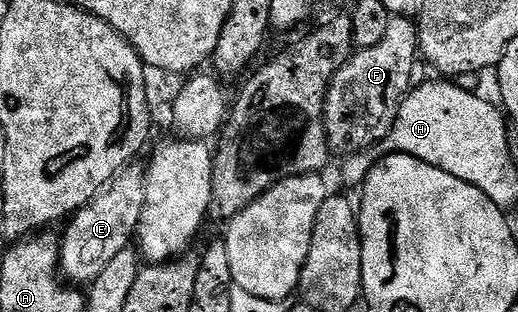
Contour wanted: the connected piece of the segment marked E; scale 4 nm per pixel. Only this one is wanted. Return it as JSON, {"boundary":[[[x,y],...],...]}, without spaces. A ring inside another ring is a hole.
{"boundary":[[[132,163],[99,195],[70,217],[66,225],[67,233],[62,233],[59,246],[59,267],[68,281],[79,286],[90,285],[97,274],[101,274],[101,270],[105,270],[105,266],[109,266],[109,262],[113,262],[113,258],[121,254],[121,250],[132,247],[139,231],[141,210],[145,206],[146,185],[144,165]]]}

